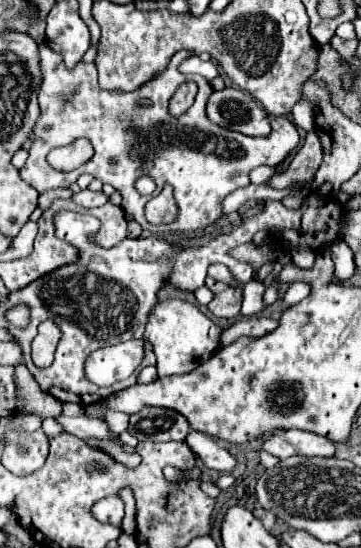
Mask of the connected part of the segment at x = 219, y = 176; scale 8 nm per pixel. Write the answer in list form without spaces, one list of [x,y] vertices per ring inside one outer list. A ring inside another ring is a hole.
[[[45,43],[39,45],[39,53],[41,53],[41,69],[43,69],[43,83],[41,83],[41,89],[39,89],[39,105],[41,105],[41,117],[35,125],[35,141],[31,145],[31,151],[29,151],[29,159],[27,159],[24,168],[20,170],[20,176],[23,177],[23,181],[27,181],[33,189],[37,189],[39,193],[45,193],[45,191],[51,191],[51,189],[65,189],[69,187],[71,183],[77,181],[77,177],[81,173],[93,173],[97,179],[101,179],[103,183],[109,183],[113,185],[121,195],[123,195],[123,203],[121,207],[125,209],[125,213],[131,213],[135,217],[135,221],[141,223],[141,227],[153,235],[165,235],[165,233],[183,233],[183,231],[195,231],[195,229],[203,229],[211,223],[215,223],[223,211],[221,211],[221,201],[225,199],[225,195],[229,195],[231,191],[239,189],[239,187],[245,187],[247,185],[247,177],[249,177],[249,171],[259,167],[259,165],[267,165],[267,167],[275,167],[279,163],[285,161],[285,157],[297,147],[299,143],[299,133],[297,133],[297,127],[287,119],[287,117],[277,117],[275,119],[275,127],[273,127],[273,133],[269,137],[247,137],[247,135],[241,135],[241,133],[235,133],[235,131],[227,131],[219,125],[213,125],[207,115],[205,115],[205,103],[209,99],[209,95],[213,93],[209,81],[205,81],[203,77],[199,75],[183,75],[179,73],[179,63],[190,57],[193,53],[188,50],[181,50],[175,53],[167,65],[167,69],[163,69],[163,73],[159,73],[159,77],[155,77],[155,81],[147,81],[147,85],[141,85],[139,89],[131,91],[131,93],[109,93],[105,89],[99,87],[97,83],[97,73],[95,73],[95,65],[87,65],[87,63],[79,63],[73,71],[69,71],[63,63],[63,59],[51,51]],[[187,81],[193,81],[197,83],[197,95],[195,95],[195,103],[191,105],[191,109],[181,115],[181,117],[171,117],[167,113],[167,105],[169,105],[169,91],[177,91],[179,85],[187,83]],[[139,99],[151,99],[153,105],[151,107],[137,107],[137,101]],[[45,125],[51,125],[51,131],[45,131],[43,127]],[[75,139],[89,139],[93,149],[95,149],[95,155],[93,159],[89,159],[85,165],[77,167],[75,173],[63,173],[57,172],[47,163],[47,153],[55,147],[61,147],[61,145],[71,145]],[[139,175],[151,175],[157,183],[157,189],[153,193],[153,197],[165,187],[165,185],[171,185],[173,187],[173,193],[175,193],[175,201],[179,205],[179,217],[177,221],[169,223],[169,225],[151,225],[147,219],[145,219],[145,205],[151,197],[141,197],[135,187],[133,187],[133,181],[139,177]]]

